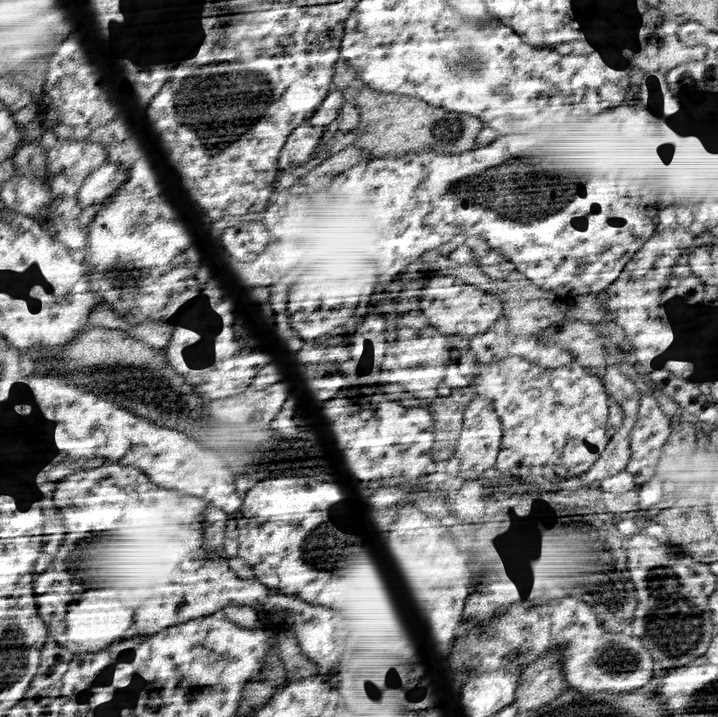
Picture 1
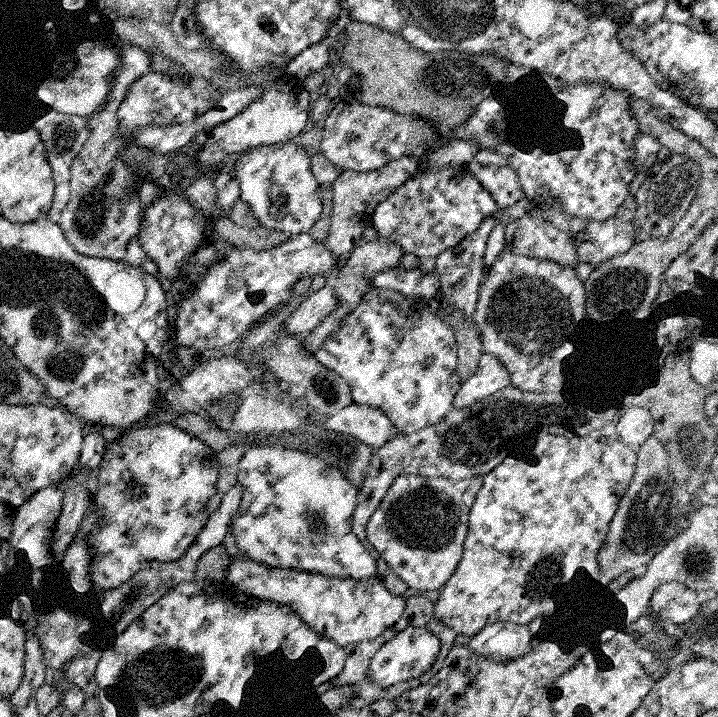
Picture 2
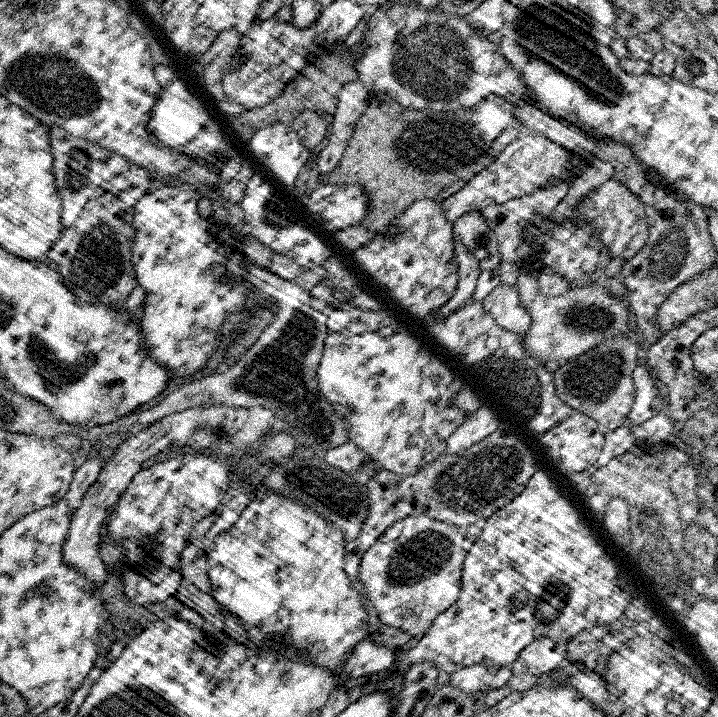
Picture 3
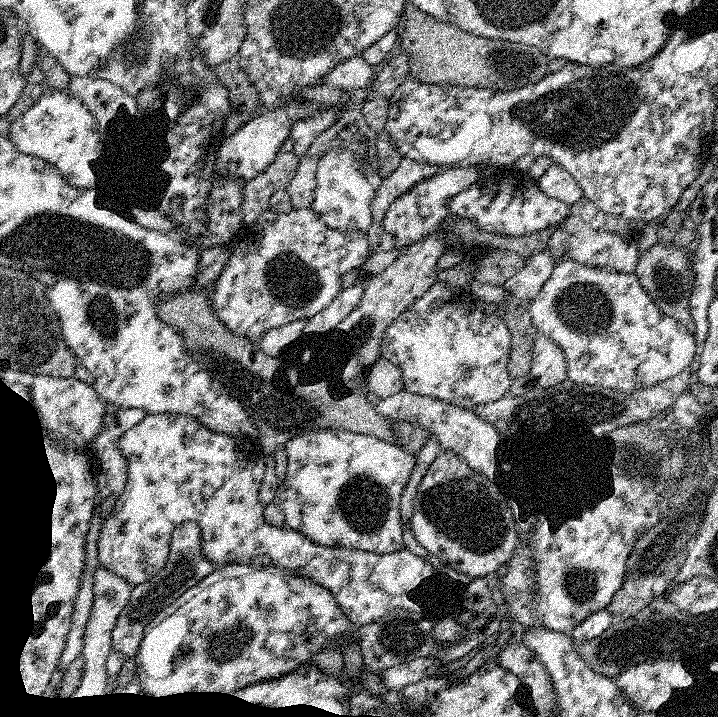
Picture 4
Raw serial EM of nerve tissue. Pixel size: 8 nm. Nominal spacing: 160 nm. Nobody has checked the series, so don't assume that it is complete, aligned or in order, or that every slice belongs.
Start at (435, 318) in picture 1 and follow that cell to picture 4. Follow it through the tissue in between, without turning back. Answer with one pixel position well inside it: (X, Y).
(509, 204)

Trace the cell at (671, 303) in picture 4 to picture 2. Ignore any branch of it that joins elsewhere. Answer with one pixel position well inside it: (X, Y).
(620, 292)

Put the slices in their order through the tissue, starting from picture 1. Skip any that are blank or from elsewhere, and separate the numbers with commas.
1, 4, 2, 3

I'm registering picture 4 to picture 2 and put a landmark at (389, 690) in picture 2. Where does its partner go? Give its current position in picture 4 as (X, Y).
(425, 677)

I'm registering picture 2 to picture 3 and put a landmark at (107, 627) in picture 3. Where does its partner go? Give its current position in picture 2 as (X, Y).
(121, 594)

